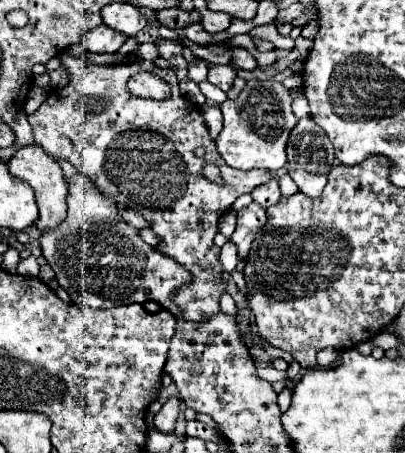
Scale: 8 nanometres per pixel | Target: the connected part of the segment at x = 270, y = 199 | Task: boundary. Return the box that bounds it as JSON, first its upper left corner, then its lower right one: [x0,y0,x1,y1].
[252,179,280,209]

